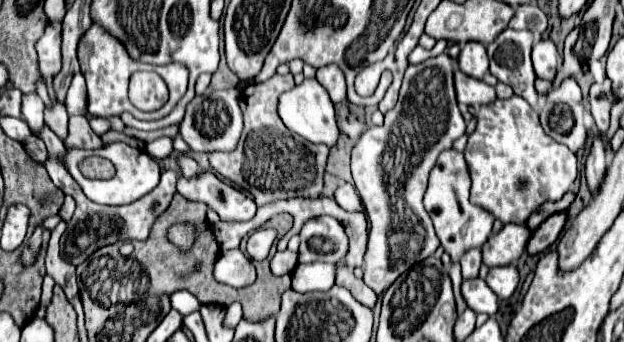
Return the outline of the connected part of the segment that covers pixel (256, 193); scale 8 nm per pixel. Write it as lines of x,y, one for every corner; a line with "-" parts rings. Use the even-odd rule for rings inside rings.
275,74
263,84
249,84
241,90
241,110
245,118
245,128
239,146
233,154
209,154
211,168
229,178
239,188
247,190
257,206
287,200
287,198
319,198
323,192
323,176
329,158
329,148
323,144
313,144
297,134
293,134
277,114
279,96
295,86
293,76

